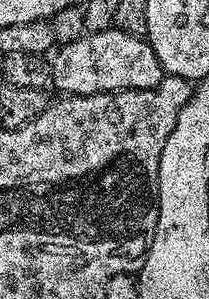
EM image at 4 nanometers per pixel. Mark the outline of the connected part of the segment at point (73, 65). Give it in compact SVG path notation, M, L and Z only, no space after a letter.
M113 27L99 33L87 33L76 39L76 43L61 46L50 61L53 88L58 88L59 94L71 97L156 87L163 75L160 59L156 59L156 51L152 51L145 37L128 35Z

